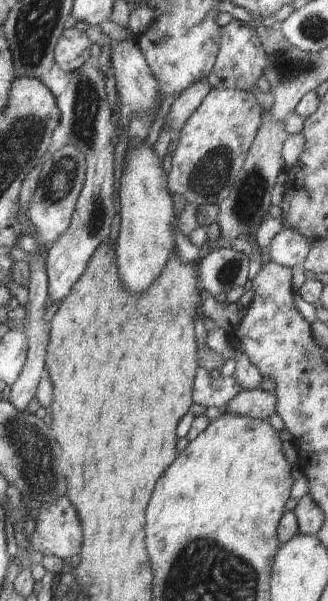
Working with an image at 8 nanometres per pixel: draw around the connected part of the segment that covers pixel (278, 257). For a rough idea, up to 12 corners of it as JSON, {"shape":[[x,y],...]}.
{"shape":[[283,228],[269,244],[270,260],[303,268],[310,248],[297,231]]}

